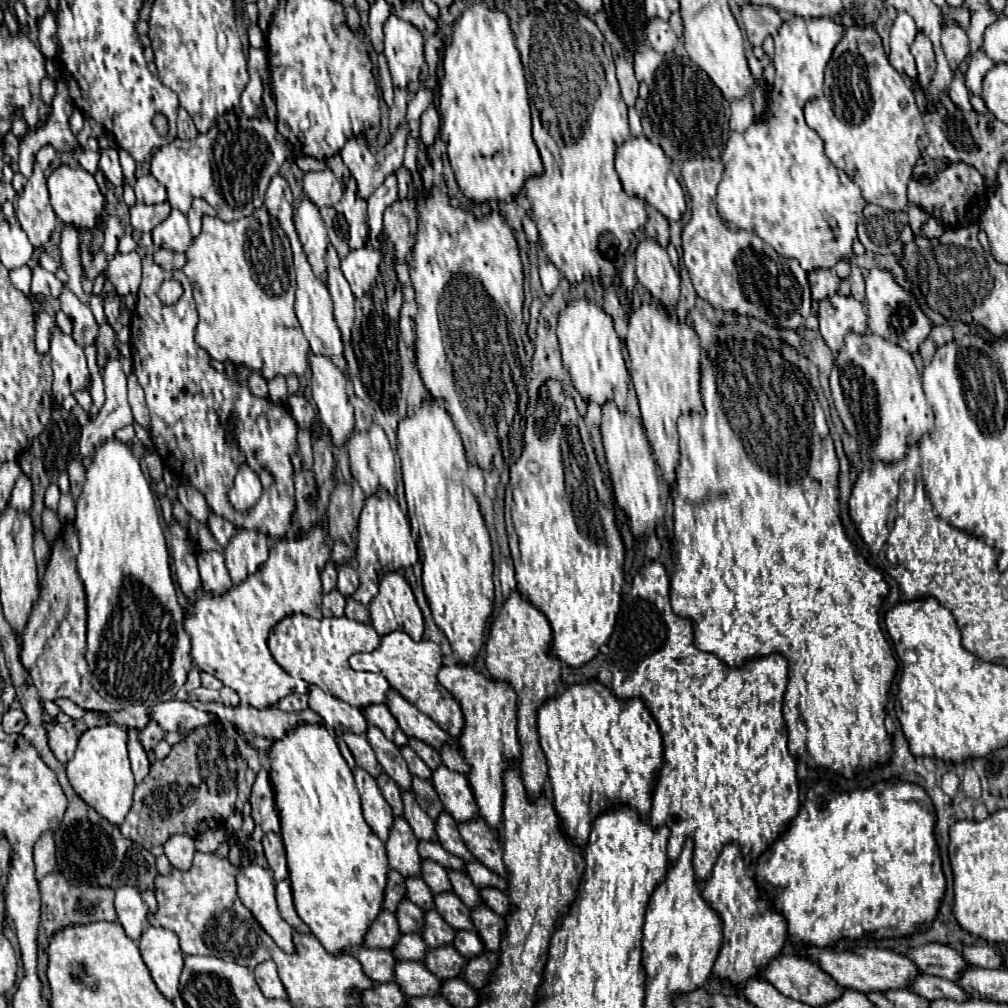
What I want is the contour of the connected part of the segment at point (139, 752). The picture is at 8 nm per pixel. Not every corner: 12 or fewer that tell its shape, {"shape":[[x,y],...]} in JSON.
{"shape":[[128,730],[128,756],[136,782],[142,782],[150,762],[138,730]]}

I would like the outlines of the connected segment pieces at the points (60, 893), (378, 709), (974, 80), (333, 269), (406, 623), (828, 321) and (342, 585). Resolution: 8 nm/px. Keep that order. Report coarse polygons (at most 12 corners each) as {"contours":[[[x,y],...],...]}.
{"contours":[[[40,880],[46,936],[76,924],[116,922],[110,886]],[[386,704],[364,710],[370,724],[380,728],[396,746],[408,746],[408,736],[398,728]],[[976,50],[968,62],[966,88],[972,94],[982,90],[982,76],[994,62]],[[332,246],[326,254],[328,290],[334,320],[344,342],[352,356],[354,296],[340,270]],[[402,574],[380,579],[370,602],[380,636],[422,640],[424,618]],[[852,296],[820,302],[820,332],[836,356],[846,332],[866,332]],[[350,564],[338,566],[338,590],[352,596],[358,590],[358,572]]]}

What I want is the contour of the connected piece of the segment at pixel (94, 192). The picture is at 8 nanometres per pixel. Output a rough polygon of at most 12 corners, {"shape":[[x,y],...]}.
{"shape":[[58,164],[46,178],[62,222],[96,226],[104,196],[92,174]]}

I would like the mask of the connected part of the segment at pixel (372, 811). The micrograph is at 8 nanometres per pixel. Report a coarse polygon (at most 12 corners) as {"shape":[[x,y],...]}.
{"shape":[[356,768],[362,812],[372,832],[386,842],[394,824],[376,780]]}

